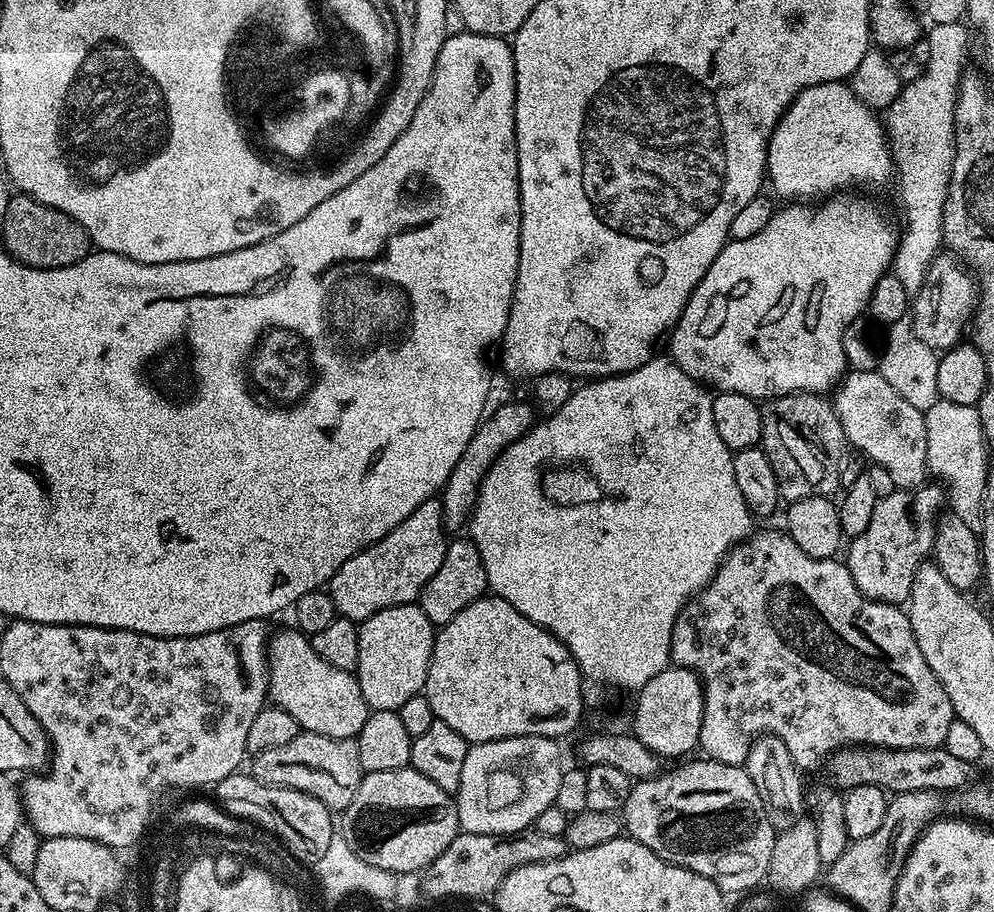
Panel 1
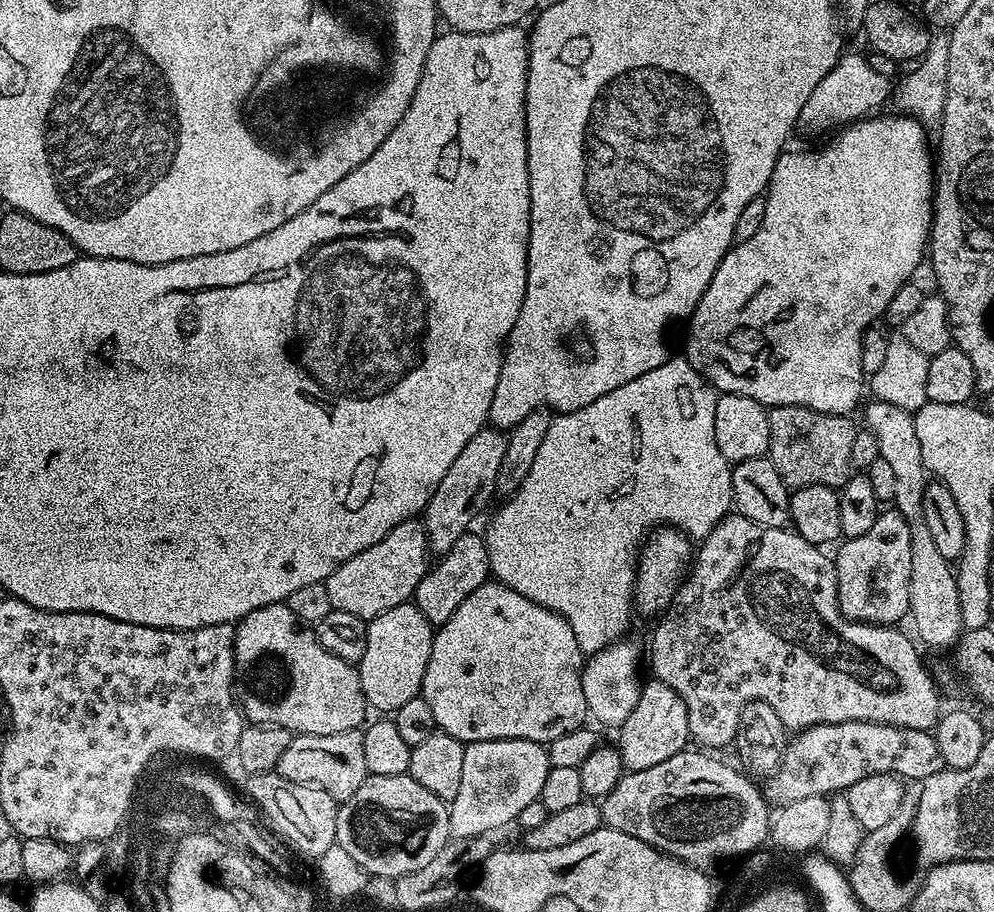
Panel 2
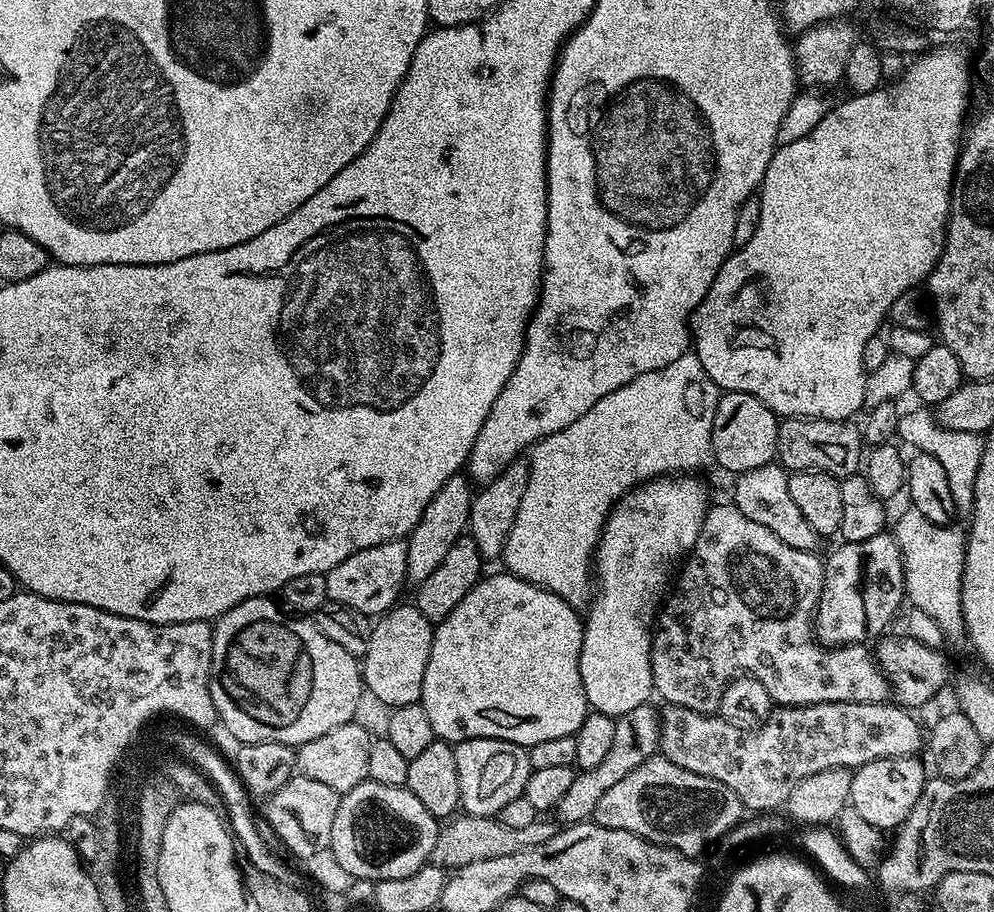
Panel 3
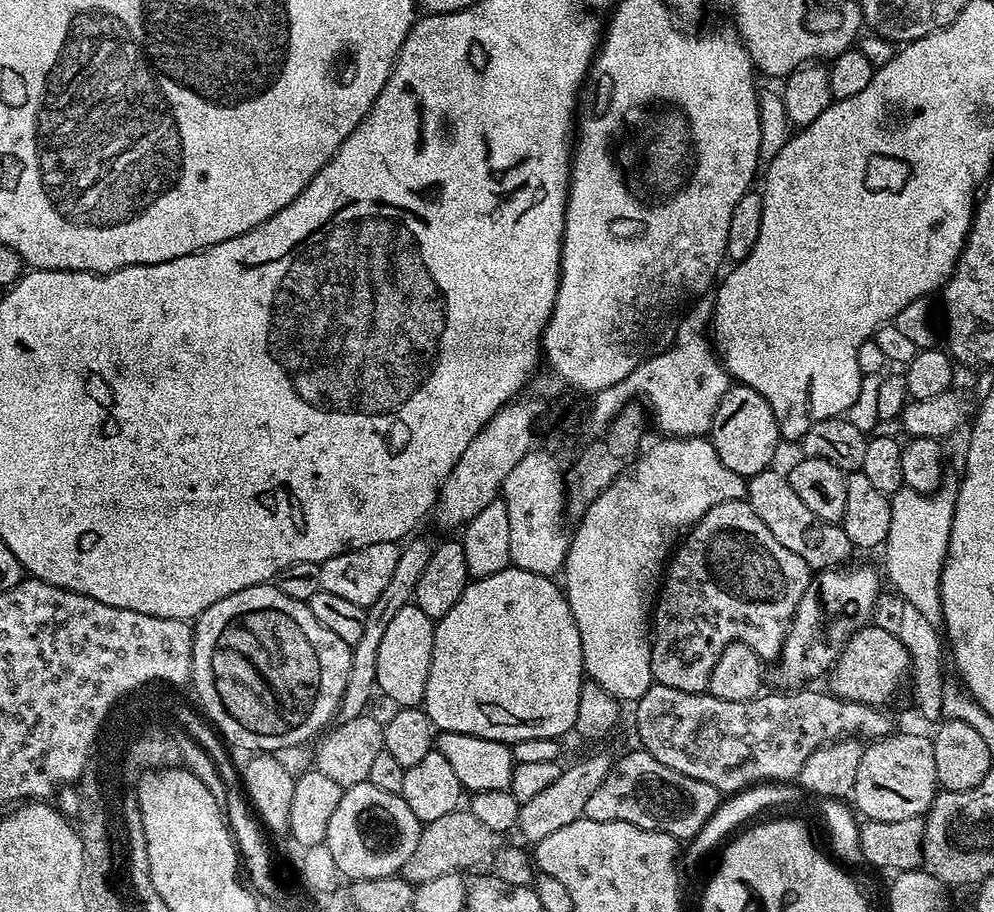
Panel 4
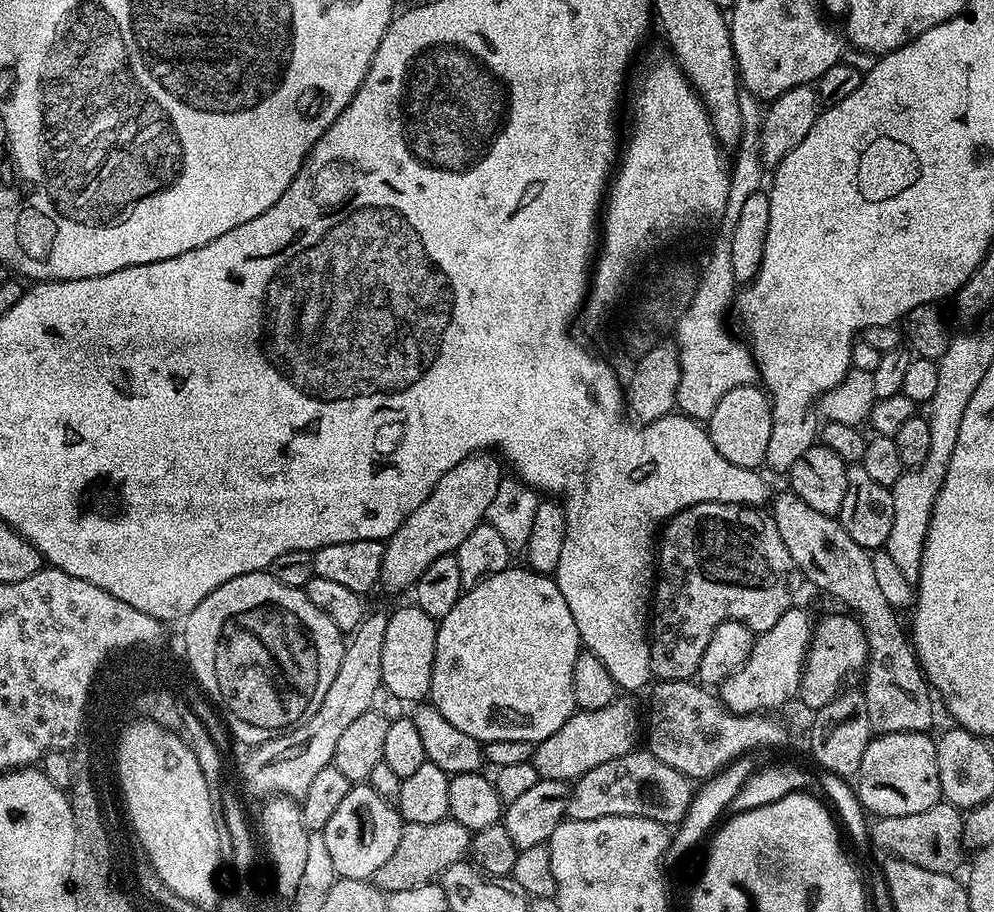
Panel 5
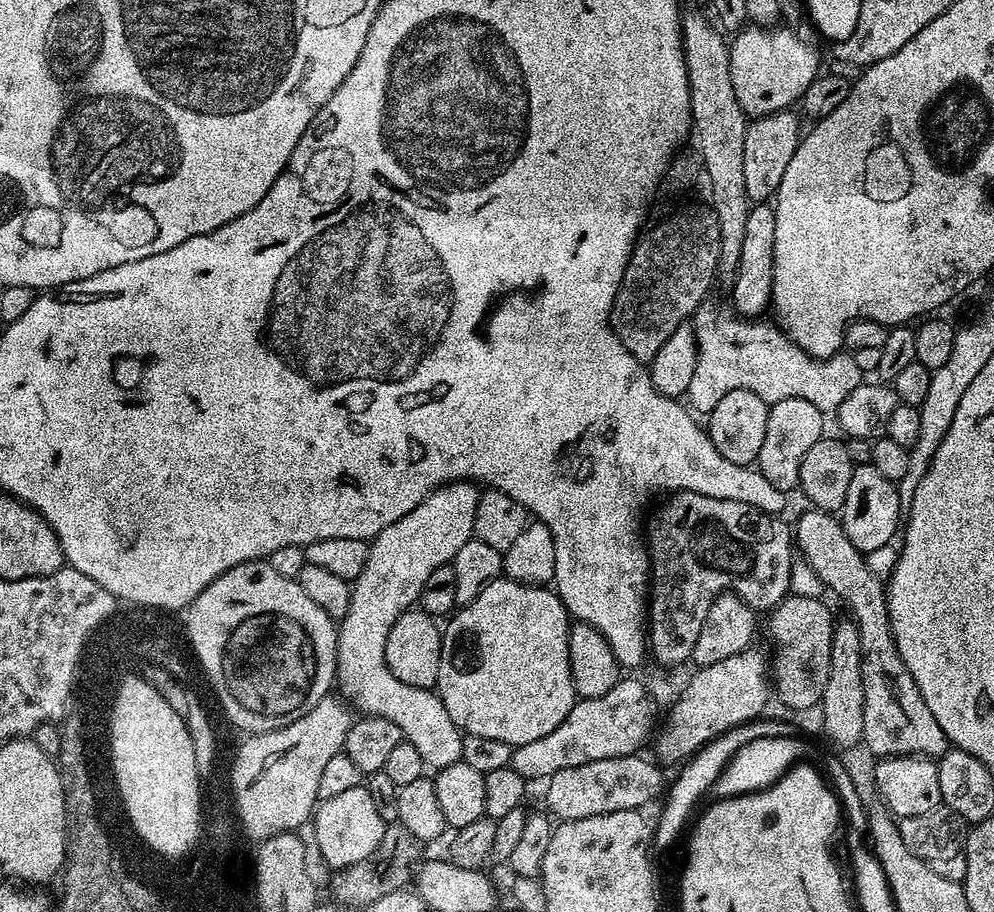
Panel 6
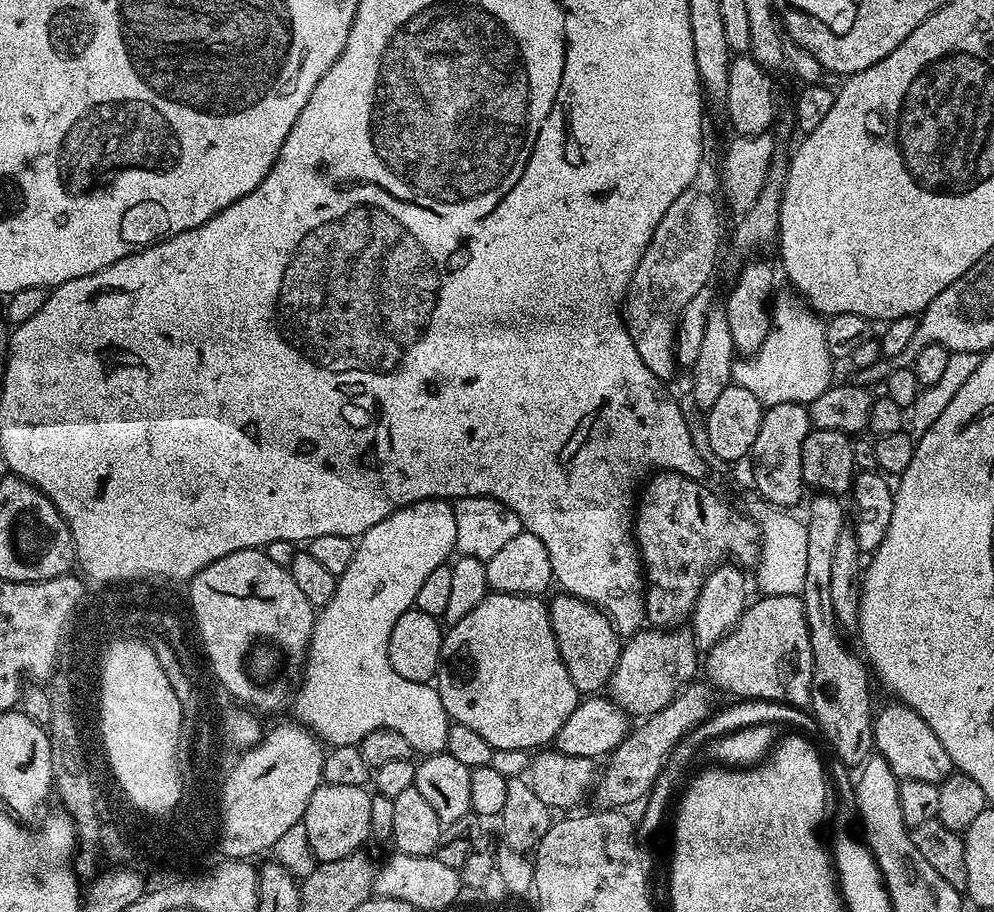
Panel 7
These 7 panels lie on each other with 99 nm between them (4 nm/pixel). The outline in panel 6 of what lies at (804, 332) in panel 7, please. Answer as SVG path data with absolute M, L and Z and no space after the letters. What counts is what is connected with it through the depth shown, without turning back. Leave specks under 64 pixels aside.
M705 298L697 306L694 313L697 365L686 393L687 403L697 413L712 412L730 390L748 388L770 406L786 398L802 398L818 406L820 412L832 414L842 402L846 402L846 394L862 382L862 373L851 354L817 360L794 344L775 323L767 324L766 321L764 318L755 322L741 318L731 307L723 308L712 298Z

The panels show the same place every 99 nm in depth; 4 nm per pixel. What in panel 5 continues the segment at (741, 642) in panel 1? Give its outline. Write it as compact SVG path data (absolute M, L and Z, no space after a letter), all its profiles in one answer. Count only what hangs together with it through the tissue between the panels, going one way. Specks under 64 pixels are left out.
M695 504L686 510L682 510L678 515L673 516L671 520L663 525L662 531L658 536L658 571L654 576L654 591L652 593L652 603L650 605L650 666L652 667L652 675L657 681L661 680L692 680L696 676L698 666L702 662L702 654L706 654L706 646L710 646L710 634L714 634L714 630L727 620L737 620L738 623L744 624L752 633L759 634L770 630L778 622L778 618L782 618L782 614L786 614L786 610L793 607L792 591L796 588L796 580L798 581L798 569L794 558L790 558L790 550L786 550L786 542L782 542L782 534L778 534L778 526L772 521L771 515L764 516L759 507L745 506L742 504Z

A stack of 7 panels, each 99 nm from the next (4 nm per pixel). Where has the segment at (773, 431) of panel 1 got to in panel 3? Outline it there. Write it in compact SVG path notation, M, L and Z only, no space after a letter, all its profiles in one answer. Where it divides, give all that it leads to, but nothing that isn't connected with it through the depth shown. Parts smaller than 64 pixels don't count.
M789 416L781 419L776 447L779 463L789 473L825 472L837 478L857 475L862 464L862 428L856 422L852 418L819 420Z

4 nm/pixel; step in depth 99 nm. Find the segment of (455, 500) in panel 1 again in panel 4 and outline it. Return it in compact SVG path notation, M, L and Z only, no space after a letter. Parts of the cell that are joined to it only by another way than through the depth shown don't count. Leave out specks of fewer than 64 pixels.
M412 538L401 547L398 566L394 569L394 575L390 577L390 582L386 590L367 608L366 630L362 630L362 639L357 644L352 645L352 665L350 666L350 678L344 691L344 700L340 704L338 713L341 721L349 720L355 716L365 715L368 699L376 688L376 666L378 664L378 645L382 642L382 634L386 634L386 626L393 620L394 614L402 610L402 606L413 603L418 578L422 578L422 570L426 570L426 562L430 562L430 554L433 550L431 543L424 540Z

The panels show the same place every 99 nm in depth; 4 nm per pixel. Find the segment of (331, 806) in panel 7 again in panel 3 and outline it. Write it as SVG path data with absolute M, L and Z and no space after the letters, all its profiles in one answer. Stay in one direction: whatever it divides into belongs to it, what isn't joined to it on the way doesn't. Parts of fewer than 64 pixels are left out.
M366 779L341 795L330 847L334 858L354 878L406 878L429 863L441 827L437 816L430 814L406 786L382 786Z

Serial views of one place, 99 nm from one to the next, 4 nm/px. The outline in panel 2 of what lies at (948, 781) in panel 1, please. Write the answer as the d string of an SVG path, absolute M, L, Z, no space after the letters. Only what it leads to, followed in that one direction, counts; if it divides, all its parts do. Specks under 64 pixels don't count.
M834 722L801 728L793 736L796 737L793 740L791 737L787 741L786 755L779 769L767 777L768 785L763 785L762 788L765 801L772 806L798 802L798 798L831 797L833 794L843 793L850 786L854 786L854 782L862 782L862 778L870 774L888 772L905 782L915 782L922 778L930 778L930 774L938 774L944 768L942 754L938 754L938 742L931 731L910 730L874 722Z

